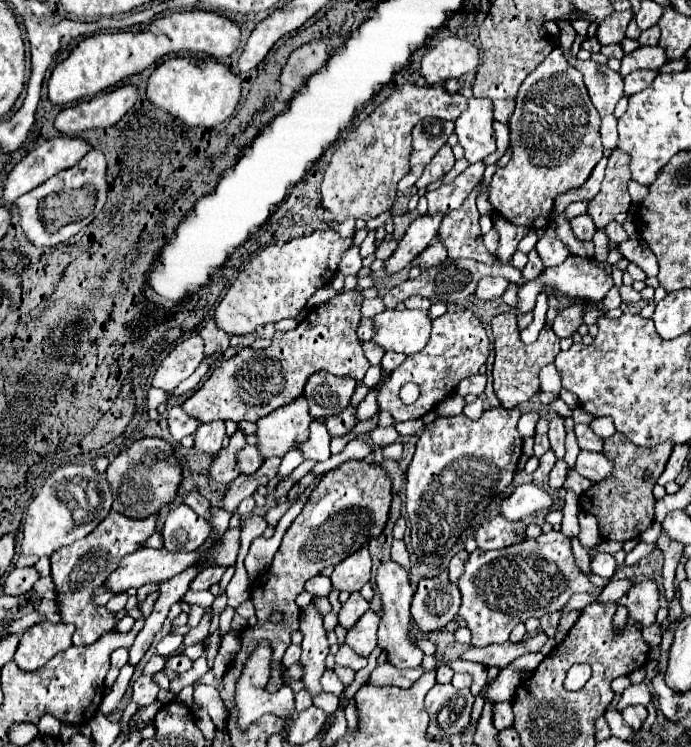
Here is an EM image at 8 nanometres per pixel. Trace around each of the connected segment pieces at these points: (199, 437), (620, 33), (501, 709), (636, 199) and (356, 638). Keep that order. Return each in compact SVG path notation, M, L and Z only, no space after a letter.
M222 420L200 424L194 434L194 448L206 454L216 454L222 448L224 434L226 434L226 428Z
M626 10L626 12L614 12L610 14L606 20L602 20L598 24L598 42L602 46L608 46L608 44L620 44L624 40L624 30L628 26L628 22L634 18L632 10Z
M498 702L498 704L494 704L494 726L498 730L506 730L512 724L514 724L512 702Z
M634 180L628 182L628 192L630 192L630 198L632 198L634 204L640 204L648 196L648 188L638 184L638 182L634 182Z
M366 612L362 614L362 618L348 630L344 644L350 646L356 654L360 656L368 656L374 648L376 648L376 630L378 630L378 614L374 612Z

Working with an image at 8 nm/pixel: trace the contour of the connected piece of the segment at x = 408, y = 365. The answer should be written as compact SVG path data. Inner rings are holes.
M470 310L446 312L444 316L432 320L432 334L428 344L420 352L410 354L396 370L392 370L390 380L378 394L378 406L380 410L390 412L392 418L398 422L422 418L424 414L434 410L436 404L452 396L456 392L456 386L464 378L478 374L478 368L486 362L486 358L488 358L488 336L480 320ZM406 382L414 382L420 386L420 398L412 406L402 404L398 396L400 388Z

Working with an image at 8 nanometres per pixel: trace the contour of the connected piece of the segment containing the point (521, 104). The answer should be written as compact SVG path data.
M554 48L546 60L526 76L518 90L516 110L508 122L510 126L510 146L514 150L512 160L498 168L490 182L490 204L498 214L504 214L506 220L526 228L546 228L550 224L552 204L556 194L566 192L568 188L578 188L586 182L592 168L602 158L602 142L600 142L600 114L594 108L588 90L582 82L582 72L578 72L564 56L562 48Z

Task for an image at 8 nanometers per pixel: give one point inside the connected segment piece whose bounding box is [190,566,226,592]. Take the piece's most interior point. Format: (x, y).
(208, 576)

